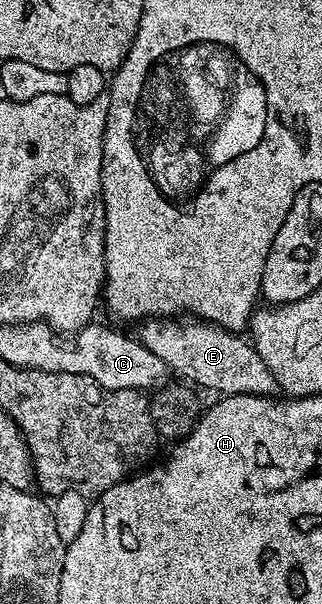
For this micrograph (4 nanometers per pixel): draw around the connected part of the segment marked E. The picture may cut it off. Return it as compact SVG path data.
M176 319L145 320L139 326L139 329L141 329L140 333L138 333L138 340L150 351L154 351L154 355L158 355L158 359L162 359L173 374L181 373L185 377L181 377L185 382L191 383L196 387L201 385L204 389L213 389L216 395L249 393L259 397L274 397L281 392L281 387L274 375L274 371L270 371L270 367L266 367L262 355L256 350L255 344L251 340L245 339L243 341L240 338L243 336L227 329L221 329L218 325L205 323L200 319L184 320L188 321L176 322Z

